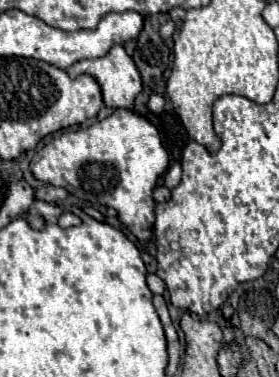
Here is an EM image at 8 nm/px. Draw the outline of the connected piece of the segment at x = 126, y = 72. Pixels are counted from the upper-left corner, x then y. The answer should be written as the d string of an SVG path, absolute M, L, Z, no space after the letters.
M120 44L112 46L106 56L96 60L82 60L70 66L68 74L72 78L80 74L92 74L102 86L104 104L110 108L130 110L134 106L134 98L142 92L140 72Z

